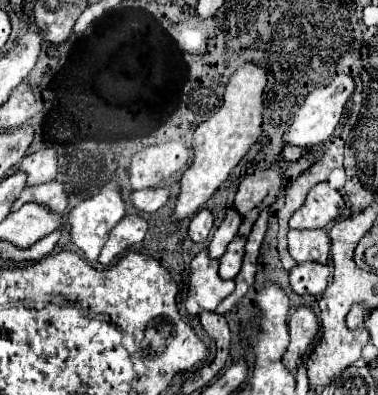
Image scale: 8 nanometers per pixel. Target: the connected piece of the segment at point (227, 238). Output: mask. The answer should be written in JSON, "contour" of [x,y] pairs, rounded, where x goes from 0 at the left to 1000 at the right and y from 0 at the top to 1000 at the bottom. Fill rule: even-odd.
{"contour":[[[611,524],[611,529],[601,534],[590,565],[585,565],[579,580],[569,585],[558,615],[553,615],[553,641],[558,641],[558,651],[585,651],[585,646],[595,641],[601,620],[606,620],[606,615],[616,610],[616,600],[627,595],[627,585],[632,585],[632,575],[638,575],[638,559],[643,559],[643,549]]]}

